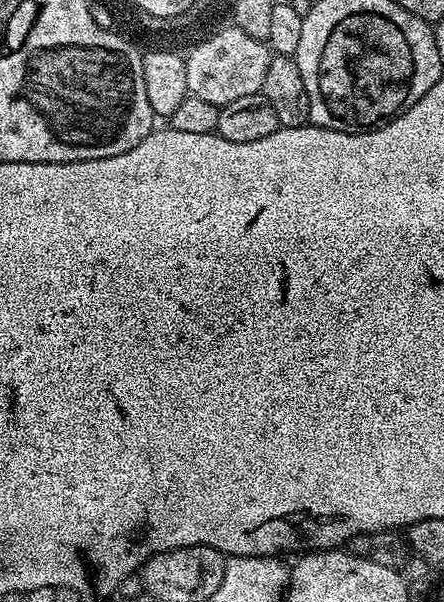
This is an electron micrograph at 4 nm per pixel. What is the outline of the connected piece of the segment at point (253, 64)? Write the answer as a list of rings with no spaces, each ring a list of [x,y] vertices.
[[[233,27],[224,33],[217,32],[214,40],[208,40],[207,44],[197,42],[193,46],[196,51],[186,68],[189,95],[220,106],[235,102],[235,98],[247,98],[260,93],[271,59],[271,52],[265,40],[257,40],[244,30]]]

